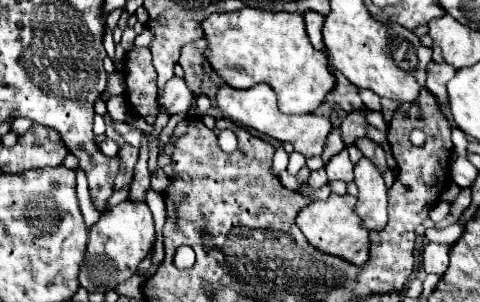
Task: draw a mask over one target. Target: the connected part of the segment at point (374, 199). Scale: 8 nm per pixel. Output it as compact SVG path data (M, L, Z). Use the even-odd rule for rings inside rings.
M362 158L356 164L354 174L354 182L358 186L358 204L354 206L354 212L360 216L362 228L368 232L380 232L388 222L388 194L384 178L368 158Z

